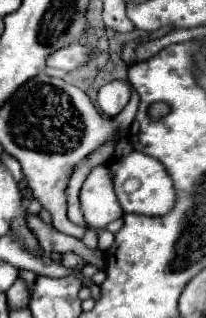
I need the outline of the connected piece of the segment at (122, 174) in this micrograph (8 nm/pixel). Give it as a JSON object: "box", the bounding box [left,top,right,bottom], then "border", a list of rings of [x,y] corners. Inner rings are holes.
{"box":[111,150,177,216],"border":[[[133,150],[125,158],[113,160],[111,170],[113,170],[115,194],[125,212],[135,212],[135,214],[145,214],[145,216],[165,216],[169,214],[169,210],[173,210],[173,202],[177,200],[177,194],[175,194],[175,188],[167,170],[163,168],[159,160]],[[129,182],[131,182],[131,194],[125,190]]]}

